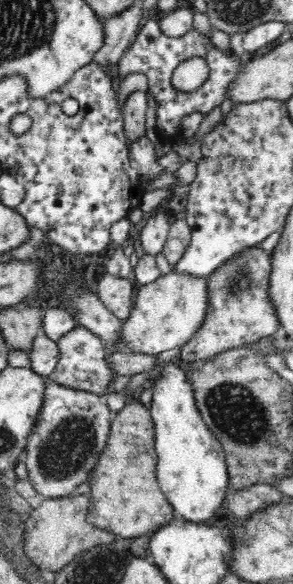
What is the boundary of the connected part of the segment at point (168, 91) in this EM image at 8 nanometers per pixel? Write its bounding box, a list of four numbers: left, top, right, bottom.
[118,16,242,146]

